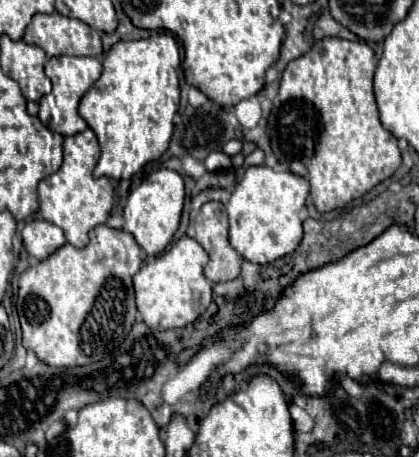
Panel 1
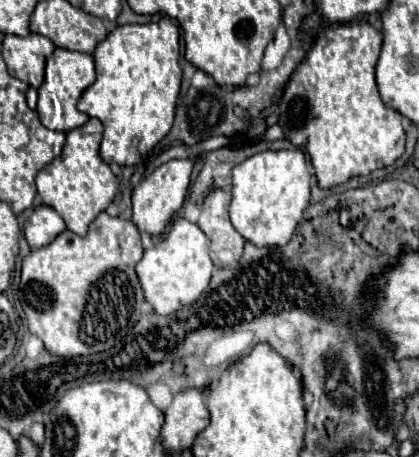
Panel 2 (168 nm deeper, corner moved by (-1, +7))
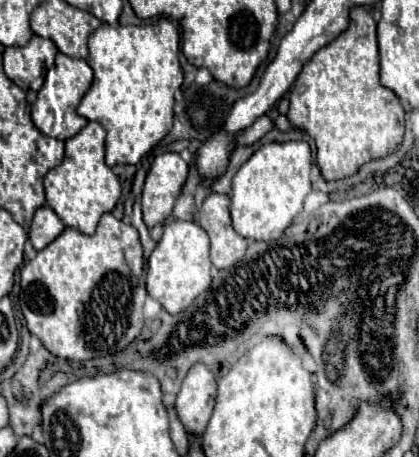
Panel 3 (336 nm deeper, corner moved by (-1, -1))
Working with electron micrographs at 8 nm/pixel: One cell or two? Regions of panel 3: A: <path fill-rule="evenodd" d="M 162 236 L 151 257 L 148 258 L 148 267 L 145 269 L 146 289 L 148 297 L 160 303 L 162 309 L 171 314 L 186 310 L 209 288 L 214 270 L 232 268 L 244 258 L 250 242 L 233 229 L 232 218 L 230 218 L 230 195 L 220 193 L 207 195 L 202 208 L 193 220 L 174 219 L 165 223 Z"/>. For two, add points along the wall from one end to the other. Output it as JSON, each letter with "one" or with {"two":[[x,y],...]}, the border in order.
{"A":{"two":[[196,217],[198,224],[209,239],[209,259],[213,270]]}}

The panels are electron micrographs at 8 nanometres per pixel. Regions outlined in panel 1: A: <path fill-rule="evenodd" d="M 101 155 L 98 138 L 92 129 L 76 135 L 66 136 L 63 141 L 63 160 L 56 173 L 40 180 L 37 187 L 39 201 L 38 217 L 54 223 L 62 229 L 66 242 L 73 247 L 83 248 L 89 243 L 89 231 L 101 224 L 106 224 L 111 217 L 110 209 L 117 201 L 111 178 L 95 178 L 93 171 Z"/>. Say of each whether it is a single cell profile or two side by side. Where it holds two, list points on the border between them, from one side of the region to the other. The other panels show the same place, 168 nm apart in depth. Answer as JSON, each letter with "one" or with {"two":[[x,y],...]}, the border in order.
{"A":"one"}

